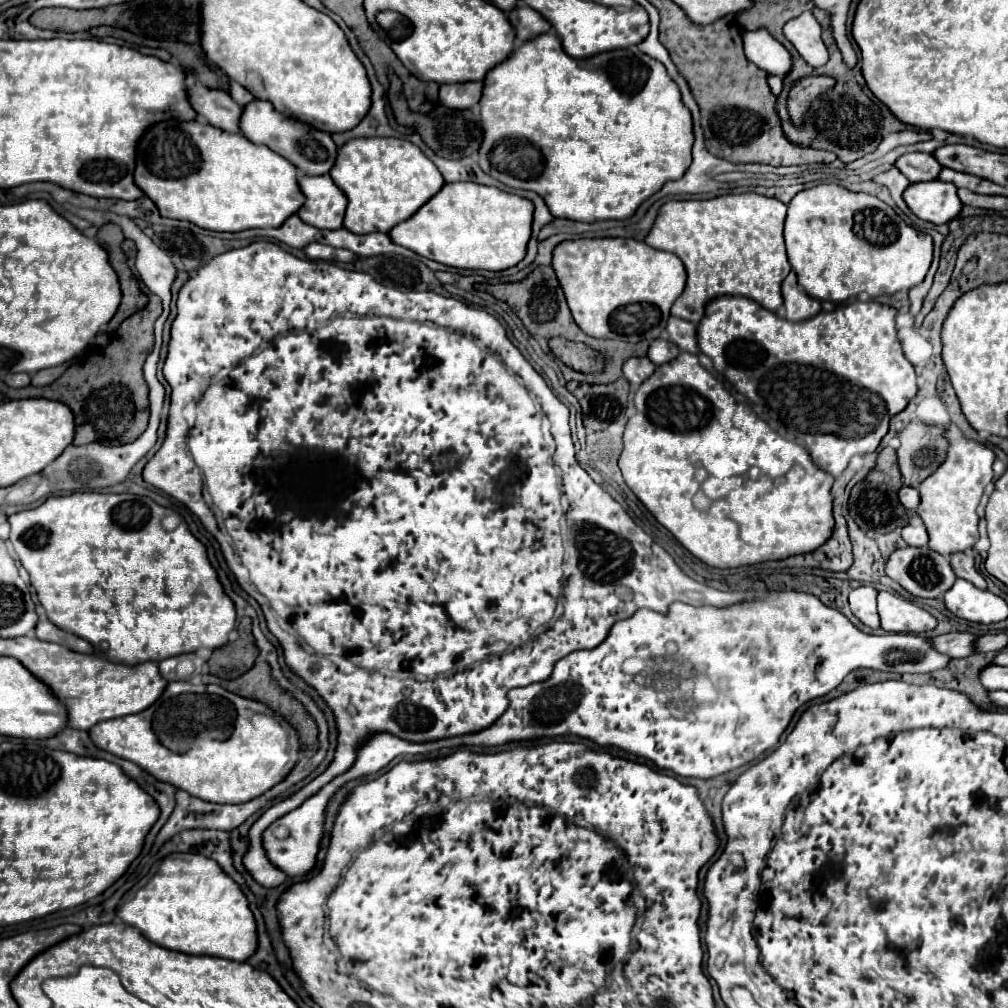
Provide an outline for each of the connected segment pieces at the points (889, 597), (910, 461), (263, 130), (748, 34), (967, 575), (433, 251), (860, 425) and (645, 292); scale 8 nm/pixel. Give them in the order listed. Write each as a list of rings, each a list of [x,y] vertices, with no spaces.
[[[879,591],[877,607],[881,617],[881,627],[891,633],[919,635],[919,633],[935,629],[937,625],[937,619],[931,613],[889,591]]]
[[[911,421],[897,437],[901,441],[897,461],[903,485],[919,487],[919,483],[941,465],[941,459],[945,459],[947,441],[943,439],[943,431],[935,425]]]
[[[253,101],[253,105],[243,109],[241,133],[255,145],[265,145],[281,157],[289,159],[301,175],[325,175],[333,169],[337,159],[337,145],[329,133],[321,133],[317,129],[309,129],[309,125],[301,125],[301,121],[281,117],[281,113],[277,113],[269,101]]]
[[[765,29],[761,31],[745,31],[743,33],[745,43],[745,55],[751,63],[765,69],[769,75],[781,75],[785,77],[791,69],[791,55],[789,51],[773,39]]]
[[[953,553],[953,555],[951,555],[951,567],[953,567],[953,571],[955,571],[957,577],[971,581],[971,583],[973,583],[975,587],[979,587],[979,589],[985,589],[987,583],[985,583],[985,579],[977,573],[973,555],[969,555],[969,553]]]
[[[447,183],[433,201],[427,201],[415,217],[405,223],[395,225],[389,231],[393,243],[415,251],[421,257],[433,259],[437,263],[455,267],[455,269],[485,269],[485,271],[505,271],[515,267],[527,255],[527,243],[531,239],[533,225],[533,203],[525,197],[501,191],[497,187],[487,187],[479,183]]]
[[[725,295],[709,303],[699,323],[697,339],[701,351],[711,357],[715,371],[729,379],[735,391],[753,401],[777,433],[791,433],[793,441],[809,451],[819,469],[837,477],[845,471],[853,455],[865,455],[877,449],[889,429],[889,419],[903,411],[917,393],[915,369],[905,359],[897,339],[895,313],[893,307],[877,301],[853,301],[839,305],[831,313],[821,311],[813,319],[789,323],[747,297]]]
[[[575,239],[563,241],[553,251],[553,269],[565,291],[571,315],[581,331],[595,339],[619,339],[619,341],[655,341],[665,333],[671,317],[669,309],[683,293],[687,283],[687,271],[681,259],[673,253],[649,247],[635,239]]]

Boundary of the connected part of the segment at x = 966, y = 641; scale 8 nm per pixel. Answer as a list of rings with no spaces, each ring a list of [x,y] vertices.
[[[947,633],[947,635],[933,637],[933,647],[955,659],[971,657],[973,653],[977,653],[975,639],[977,637],[973,633]]]

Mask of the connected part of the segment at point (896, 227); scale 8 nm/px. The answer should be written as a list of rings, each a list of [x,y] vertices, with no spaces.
[[[817,185],[799,191],[791,199],[785,221],[785,245],[789,263],[797,273],[797,283],[805,289],[805,293],[819,301],[833,301],[835,305],[851,301],[863,291],[873,299],[879,295],[909,291],[925,279],[933,259],[931,235],[909,227],[887,203],[877,197],[853,193],[839,185]]]

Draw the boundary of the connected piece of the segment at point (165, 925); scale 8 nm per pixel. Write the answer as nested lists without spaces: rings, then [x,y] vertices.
[[[173,853],[163,859],[159,871],[156,863],[149,873],[122,897],[117,915],[127,925],[141,929],[143,935],[153,943],[181,953],[215,955],[243,963],[251,955],[255,955],[259,947],[257,925],[253,913],[249,911],[247,897],[243,895],[239,885],[213,859],[207,859],[197,853]]]

